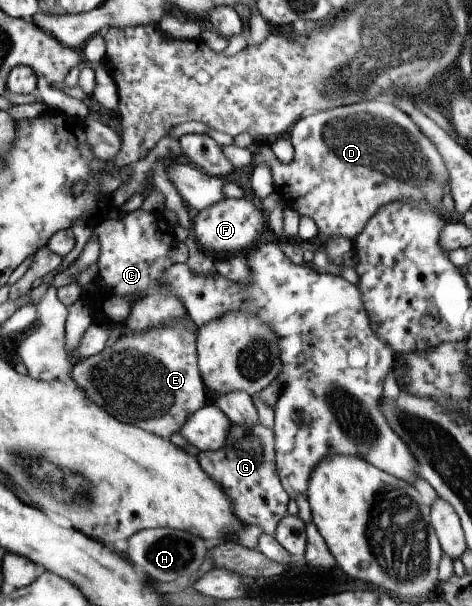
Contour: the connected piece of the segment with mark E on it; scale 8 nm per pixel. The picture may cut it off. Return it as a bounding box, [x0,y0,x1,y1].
[72,317,211,438]

